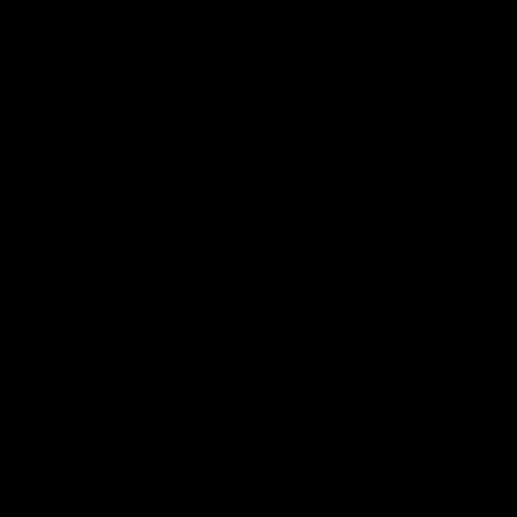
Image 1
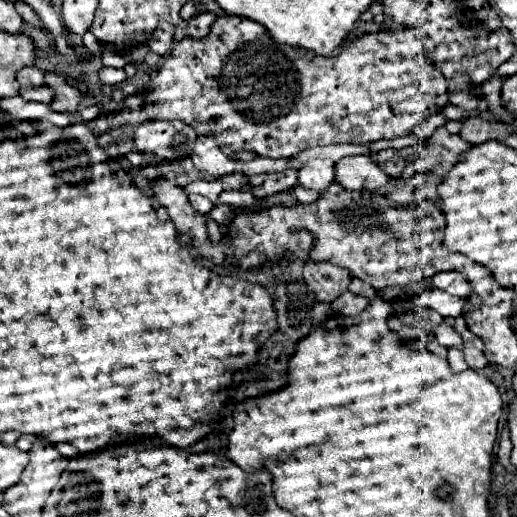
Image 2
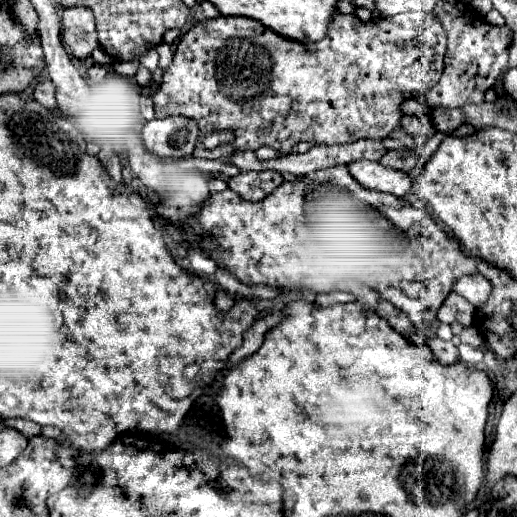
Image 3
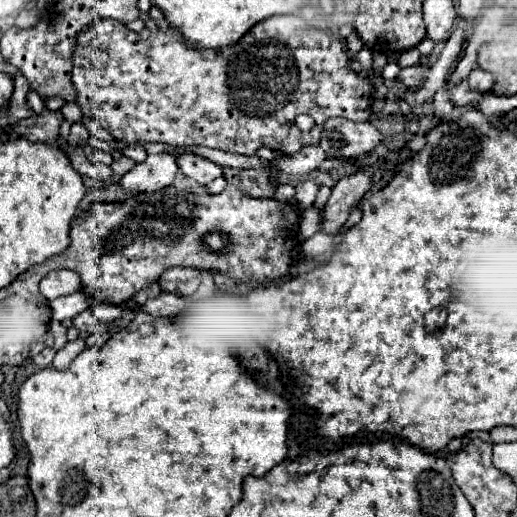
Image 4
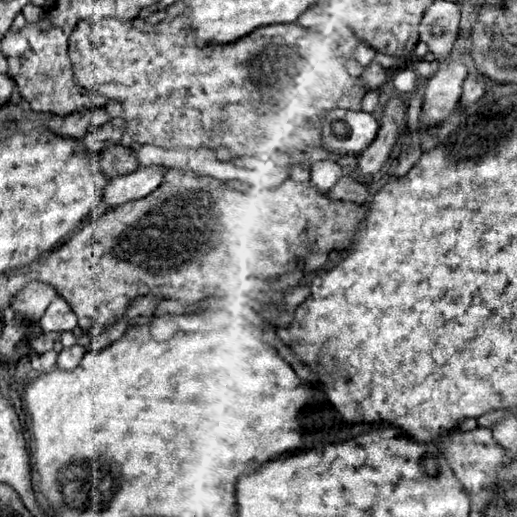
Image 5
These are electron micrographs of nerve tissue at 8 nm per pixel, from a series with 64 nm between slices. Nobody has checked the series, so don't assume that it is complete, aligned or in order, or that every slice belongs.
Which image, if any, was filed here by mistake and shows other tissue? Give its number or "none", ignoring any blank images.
none

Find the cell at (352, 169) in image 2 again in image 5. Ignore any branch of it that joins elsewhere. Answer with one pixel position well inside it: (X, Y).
(140, 184)

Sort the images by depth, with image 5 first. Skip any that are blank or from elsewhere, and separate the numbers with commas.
5, 3, 4, 2

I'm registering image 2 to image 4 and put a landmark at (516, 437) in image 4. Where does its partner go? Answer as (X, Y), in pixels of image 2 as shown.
(0, 437)

